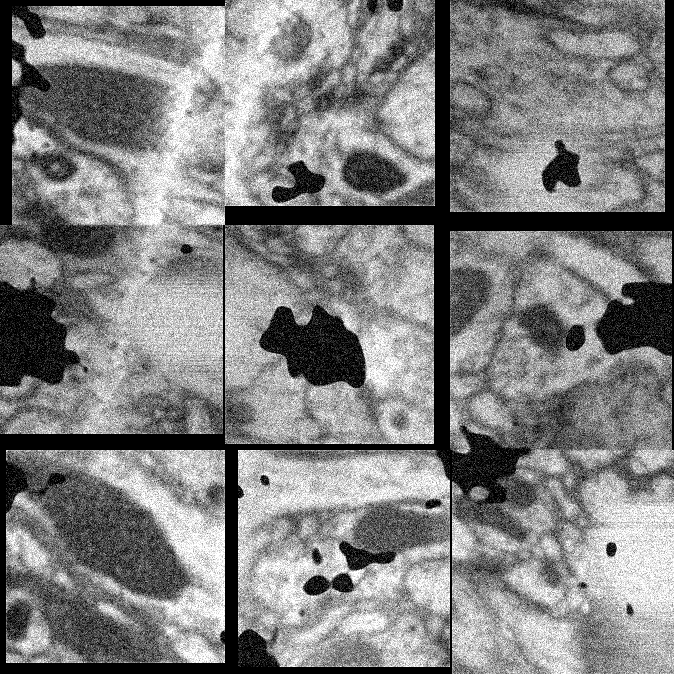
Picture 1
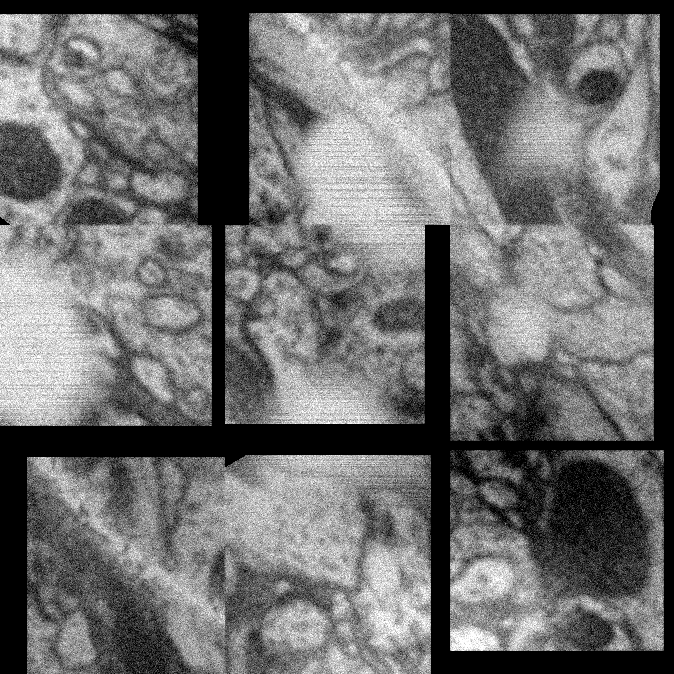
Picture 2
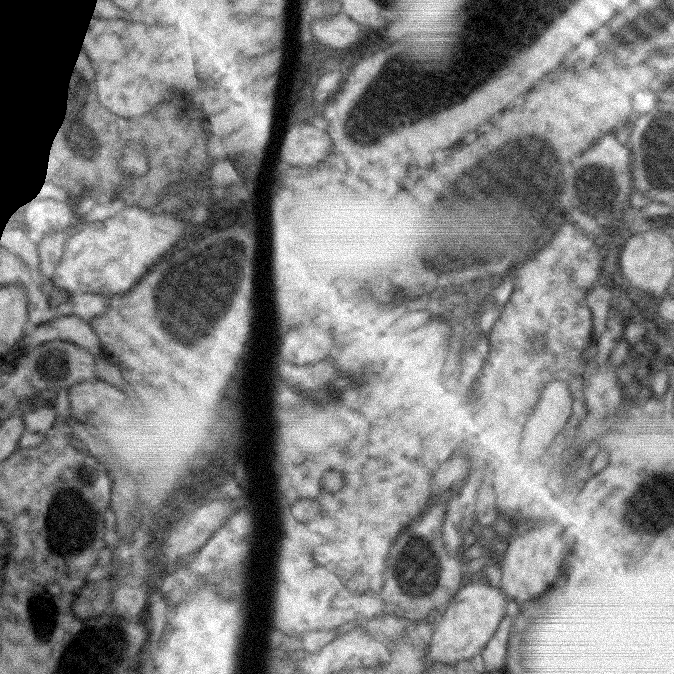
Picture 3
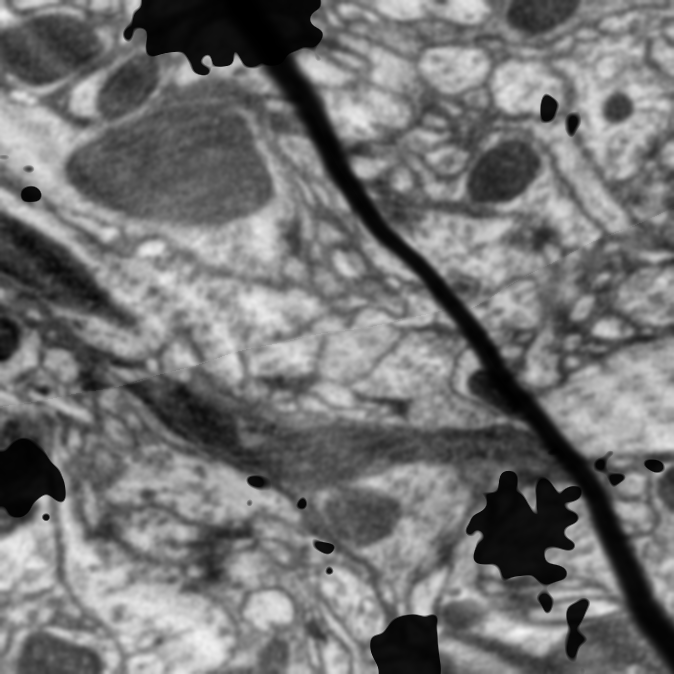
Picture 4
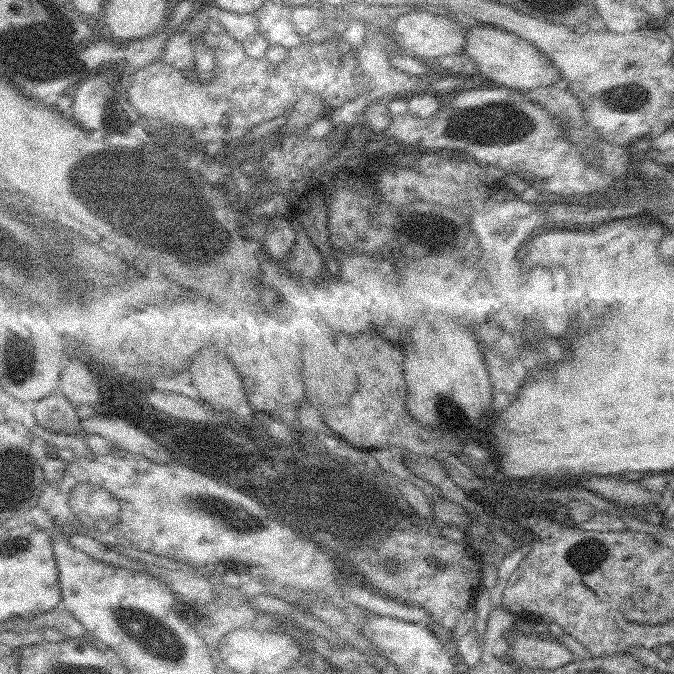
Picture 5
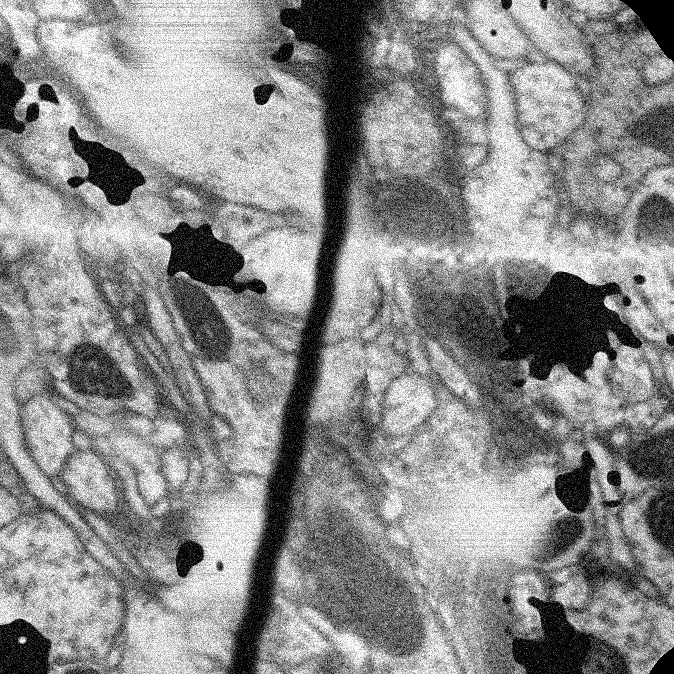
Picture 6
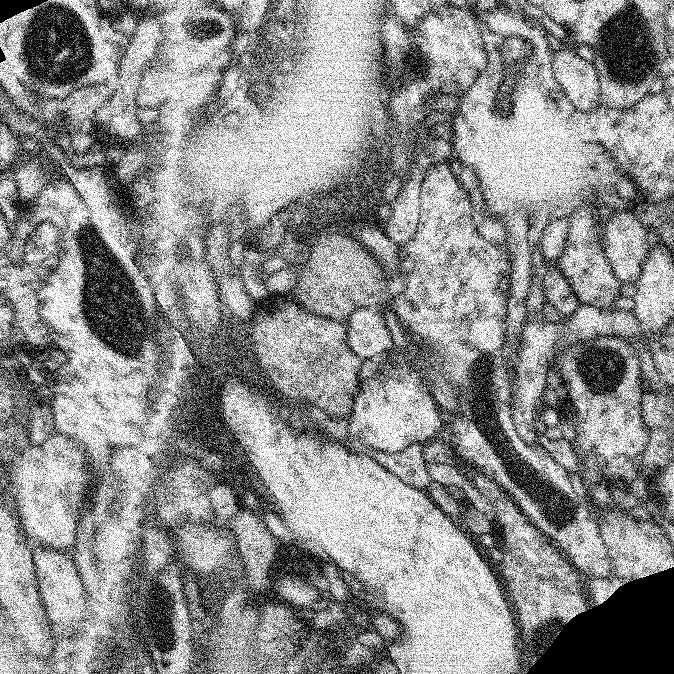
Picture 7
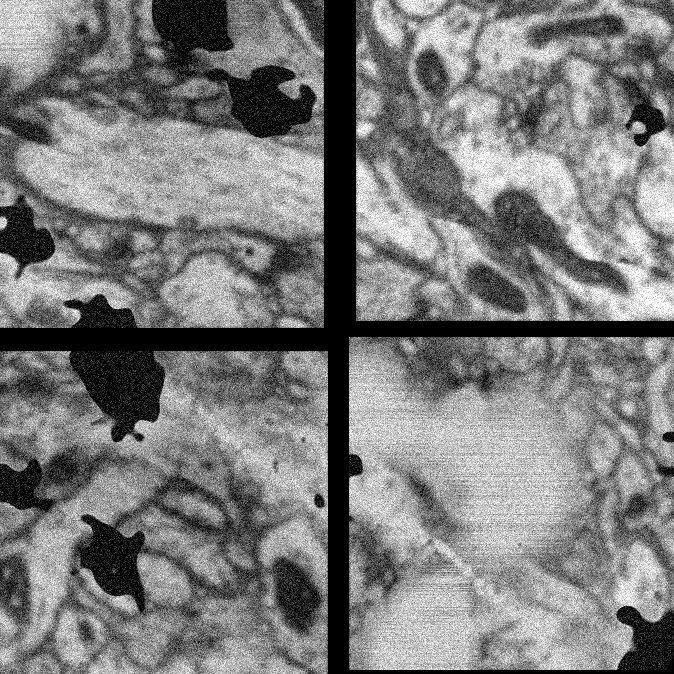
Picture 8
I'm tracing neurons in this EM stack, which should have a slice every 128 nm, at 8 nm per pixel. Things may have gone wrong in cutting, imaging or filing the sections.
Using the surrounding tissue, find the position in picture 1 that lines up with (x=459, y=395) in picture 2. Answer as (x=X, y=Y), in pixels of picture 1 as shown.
(x=334, y=234)

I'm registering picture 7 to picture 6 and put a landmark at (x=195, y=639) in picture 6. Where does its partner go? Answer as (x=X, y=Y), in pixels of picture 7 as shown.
(x=588, y=78)

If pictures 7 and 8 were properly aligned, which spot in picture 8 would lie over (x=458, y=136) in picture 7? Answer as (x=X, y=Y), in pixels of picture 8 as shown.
(x=375, y=557)

